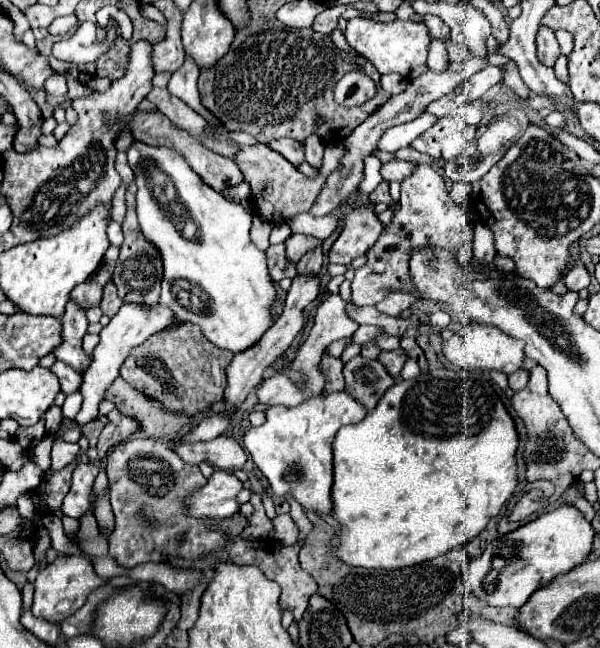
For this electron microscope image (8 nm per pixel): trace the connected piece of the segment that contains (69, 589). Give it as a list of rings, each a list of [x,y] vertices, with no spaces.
[[[59,555],[53,563],[49,563],[35,581],[35,593],[33,593],[33,605],[31,605],[31,613],[35,617],[47,619],[51,623],[61,625],[61,621],[65,621],[67,617],[73,615],[73,607],[75,611],[87,601],[87,595],[97,589],[99,585],[103,585],[103,581],[95,575],[93,565],[85,559],[85,557],[75,557],[75,555]]]

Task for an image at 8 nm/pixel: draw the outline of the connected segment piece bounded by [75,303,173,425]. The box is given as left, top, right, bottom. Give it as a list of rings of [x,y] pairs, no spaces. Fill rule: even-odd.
[[[125,303],[119,313],[109,321],[107,327],[103,327],[103,331],[99,333],[101,335],[101,341],[97,343],[95,351],[93,351],[93,363],[91,367],[87,369],[87,373],[83,375],[83,385],[81,385],[81,395],[83,395],[83,405],[81,405],[81,411],[77,413],[75,421],[79,425],[85,425],[93,419],[97,419],[99,415],[99,403],[103,401],[103,393],[107,391],[107,387],[111,385],[111,381],[115,381],[115,377],[119,375],[119,369],[123,365],[123,361],[127,359],[127,353],[137,347],[139,343],[143,343],[147,337],[151,337],[153,333],[161,331],[163,327],[169,325],[171,321],[171,311],[163,305],[153,305],[151,311],[143,311],[141,305],[135,305],[135,303]]]

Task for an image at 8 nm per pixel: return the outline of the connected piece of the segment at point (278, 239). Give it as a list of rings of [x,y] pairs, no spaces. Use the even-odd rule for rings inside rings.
[[[288,224],[273,225],[270,234],[270,243],[283,243],[287,239],[287,237],[291,235],[291,233],[292,231]]]

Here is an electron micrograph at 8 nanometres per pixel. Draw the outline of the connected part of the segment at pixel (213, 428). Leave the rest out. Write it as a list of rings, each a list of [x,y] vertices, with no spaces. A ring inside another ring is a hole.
[[[217,413],[211,417],[205,417],[189,435],[185,435],[185,441],[209,441],[225,433],[229,427],[227,413]]]

